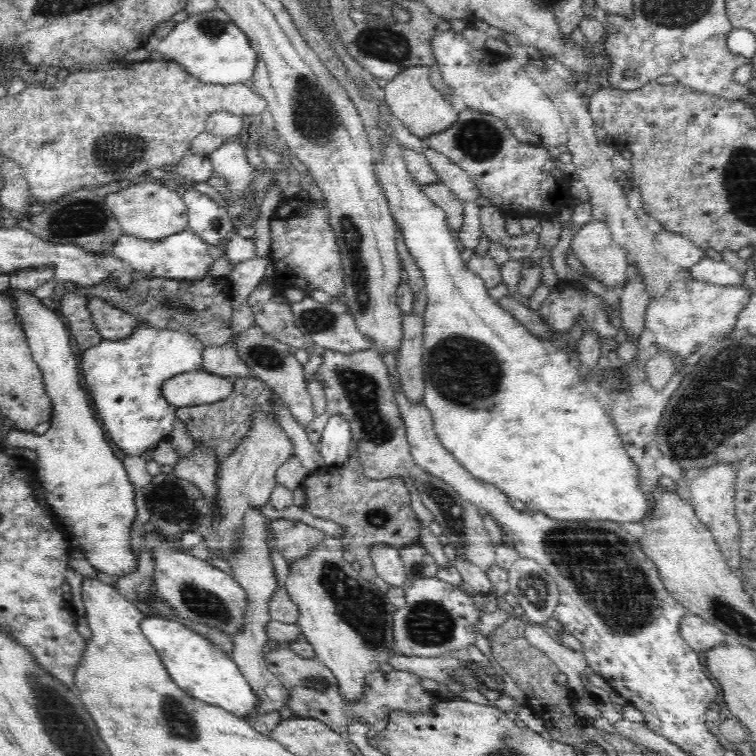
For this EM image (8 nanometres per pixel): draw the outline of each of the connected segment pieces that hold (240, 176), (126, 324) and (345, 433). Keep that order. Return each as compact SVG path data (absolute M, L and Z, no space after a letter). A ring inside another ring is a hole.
M238 140L223 144L209 156L214 164L214 176L224 178L232 194L243 196L249 192L248 184L256 178L258 172L254 172L252 166L246 162L244 146L236 142Z
M92 297L87 306L99 334L106 340L128 338L134 334L139 321L130 313L98 297Z
M334 414L328 419L318 449L326 465L339 465L351 457L352 431L343 416Z

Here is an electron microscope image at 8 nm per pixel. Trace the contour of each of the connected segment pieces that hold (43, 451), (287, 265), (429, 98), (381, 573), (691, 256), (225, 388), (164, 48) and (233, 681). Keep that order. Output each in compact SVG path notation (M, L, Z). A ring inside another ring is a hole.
M8 290L10 296L20 296L20 298L14 298L13 308L16 309L16 317L22 322L23 331L27 338L27 343L29 349L31 350L34 362L37 362L39 369L43 374L43 384L45 386L47 395L51 398L51 403L53 406L53 413L51 416L51 428L44 434L36 435L32 432L25 432L20 429L13 428L7 432L2 440L1 446L3 448L29 448L28 450L35 450L37 453L37 460L33 462L33 472L34 472L34 493L38 497L38 501L44 504L44 509L48 512L52 512L64 526L65 538L70 538L70 546L78 546L84 554L86 554L87 560L90 560L90 564L98 571L105 572L106 574L112 574L112 576L124 576L124 574L130 574L138 568L138 562L134 560L134 554L132 554L132 548L130 548L130 528L132 528L132 522L134 522L134 517L136 516L136 504L134 504L134 489L130 480L128 480L128 473L124 468L123 462L114 456L114 452L108 445L106 439L104 439L104 428L102 428L100 420L94 418L94 412L90 408L90 402L80 386L80 380L78 379L78 364L76 363L76 358L73 355L72 346L70 345L70 331L68 330L67 322L62 322L56 312L52 312L52 307L44 308L40 304L41 300L30 296L28 292L12 292Z
M284 196L281 201L274 210L270 226L268 257L274 266L274 278L308 294L322 290L333 298L343 299L345 275L326 204L315 204L296 196Z
M426 65L411 66L391 78L383 88L383 97L404 128L420 139L450 128L459 118L459 107L444 99L444 95L432 87L430 67Z
M384 543L371 546L371 556L378 578L390 586L402 586L407 579L406 569L399 555L399 548Z
M658 231L653 240L653 248L665 260L681 268L692 268L706 257L704 249L697 247L688 238L670 231Z
M201 369L184 372L163 382L163 397L176 407L218 402L233 389L234 377Z
M220 7L202 14L190 14L190 18L178 24L168 38L156 40L156 36L152 36L146 47L148 51L162 52L166 59L176 62L184 72L206 84L250 83L256 70L256 51L248 35Z
M148 615L140 622L140 629L152 647L156 648L156 653L163 660L172 681L194 699L223 707L224 710L240 717L247 716L259 708L260 695L252 691L251 684L247 682L234 660L230 660L226 656L227 652L220 651L220 648L204 639L204 636L196 634L193 628L184 628L182 624L158 615Z

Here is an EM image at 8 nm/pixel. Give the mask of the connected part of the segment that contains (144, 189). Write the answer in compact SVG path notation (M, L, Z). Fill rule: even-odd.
M143 179L126 189L107 194L104 199L117 223L122 225L124 235L158 240L188 229L188 208L183 197L180 197L177 191L172 191L172 188L168 189L163 182Z

